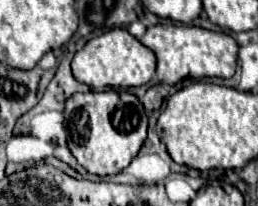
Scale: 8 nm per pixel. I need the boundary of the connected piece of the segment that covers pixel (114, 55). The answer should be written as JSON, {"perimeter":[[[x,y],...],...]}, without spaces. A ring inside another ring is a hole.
{"perimeter":[[[113,28],[97,38],[91,38],[73,56],[71,68],[73,68],[73,76],[93,90],[103,90],[107,86],[135,88],[147,84],[155,74],[155,54],[147,46],[143,46],[135,36],[131,36],[125,28]]]}

